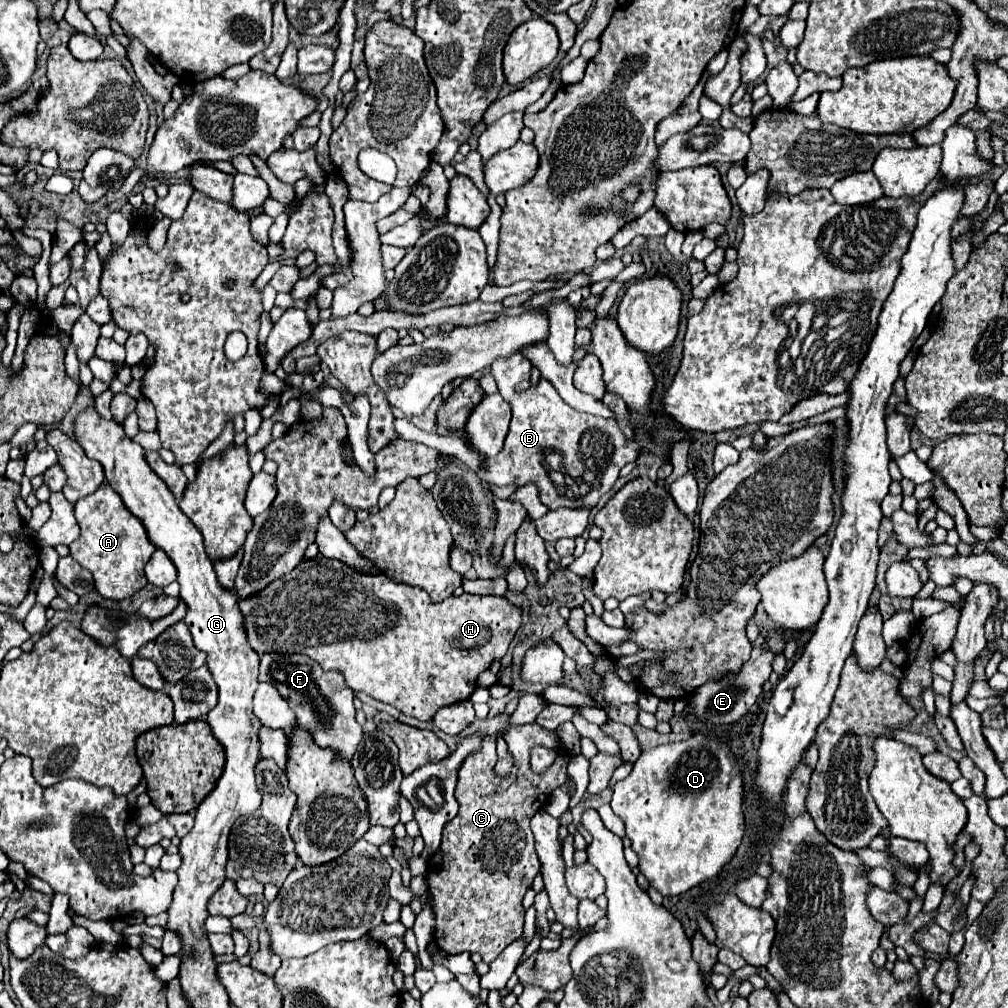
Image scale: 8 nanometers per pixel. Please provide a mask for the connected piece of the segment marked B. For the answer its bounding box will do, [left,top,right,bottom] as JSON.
[479,353,641,509]

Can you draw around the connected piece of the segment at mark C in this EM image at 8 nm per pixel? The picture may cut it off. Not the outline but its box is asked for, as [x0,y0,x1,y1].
[427,723,569,963]

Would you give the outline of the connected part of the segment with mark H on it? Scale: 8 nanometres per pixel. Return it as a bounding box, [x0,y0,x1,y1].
[239,555,523,721]

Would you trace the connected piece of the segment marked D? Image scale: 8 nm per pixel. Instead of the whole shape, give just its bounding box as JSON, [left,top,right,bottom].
[611,733,745,897]

